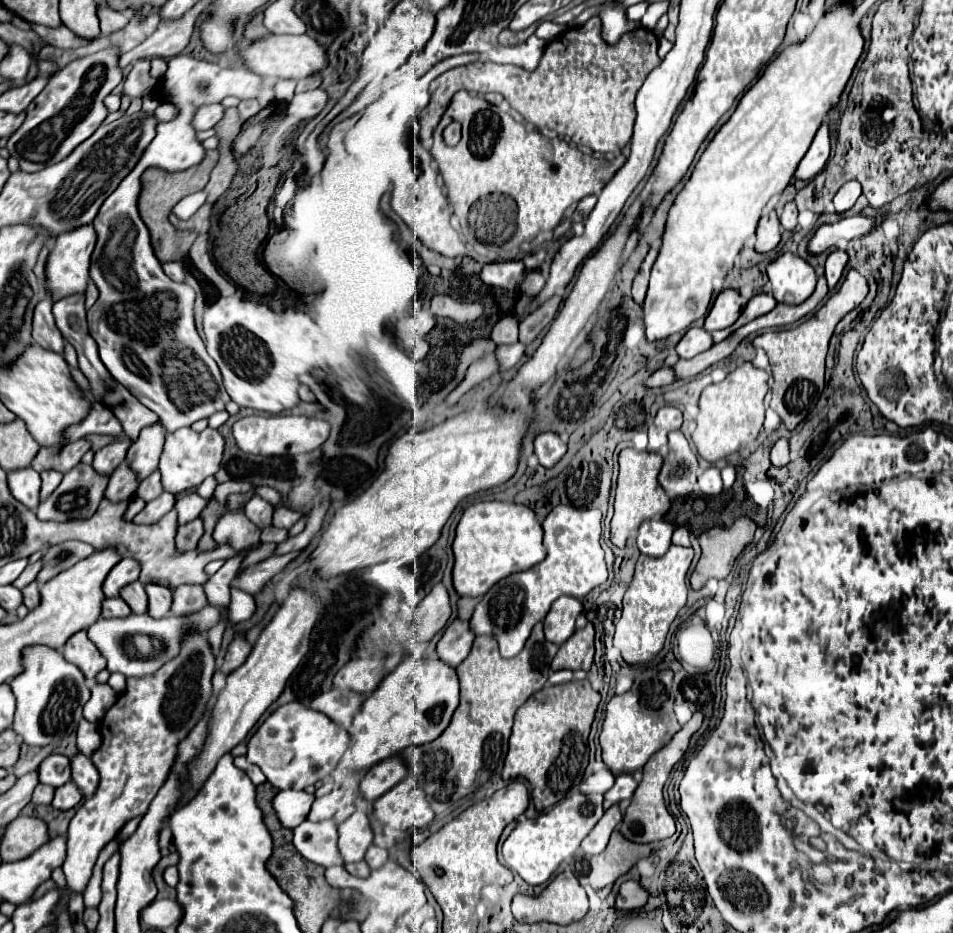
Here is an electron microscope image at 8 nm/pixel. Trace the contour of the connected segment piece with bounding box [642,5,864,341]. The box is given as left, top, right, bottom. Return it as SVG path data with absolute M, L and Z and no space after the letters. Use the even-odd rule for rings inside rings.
M838 5L830 9L818 21L816 29L804 43L788 47L778 55L776 61L772 61L766 67L762 77L740 99L732 117L718 129L718 133L708 143L706 151L702 153L690 179L686 181L684 189L678 193L668 213L660 255L652 267L650 287L646 293L646 301L642 305L642 321L648 341L666 339L674 333L686 331L696 319L706 315L712 297L714 277L726 277L726 273L734 267L734 259L742 249L744 241L756 233L758 219L768 199L776 193L782 193L784 187L790 183L824 115L838 103L840 93L846 81L850 79L852 69L862 53L862 47L864 47L864 39L860 35L858 23L854 21L852 7ZM728 195L740 195L740 197L744 195L744 215L742 215L742 199L740 199L740 207L736 207L736 203L730 203L730 199L726 199Z

